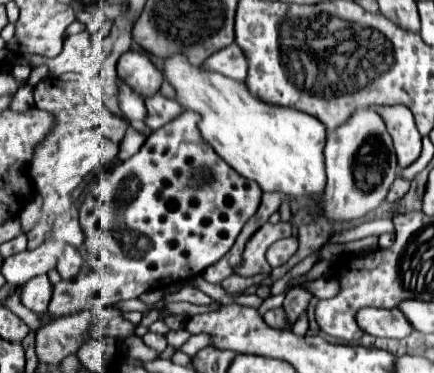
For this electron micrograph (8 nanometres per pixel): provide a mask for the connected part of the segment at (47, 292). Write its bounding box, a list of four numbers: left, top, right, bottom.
[20,275,52,323]

